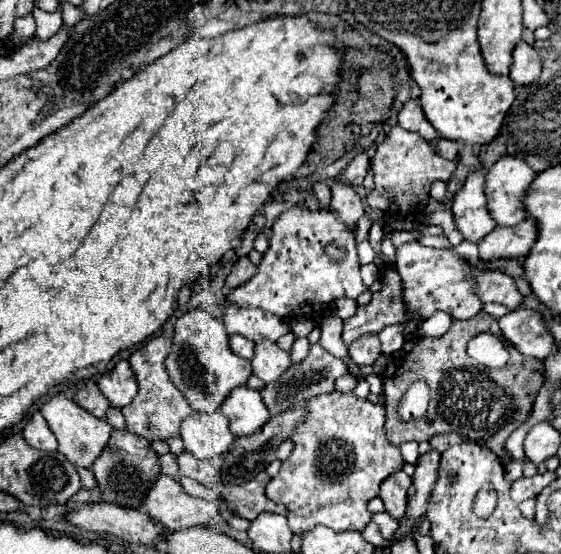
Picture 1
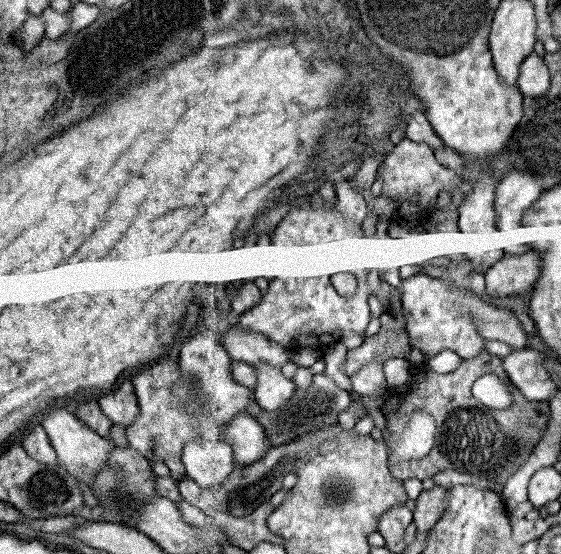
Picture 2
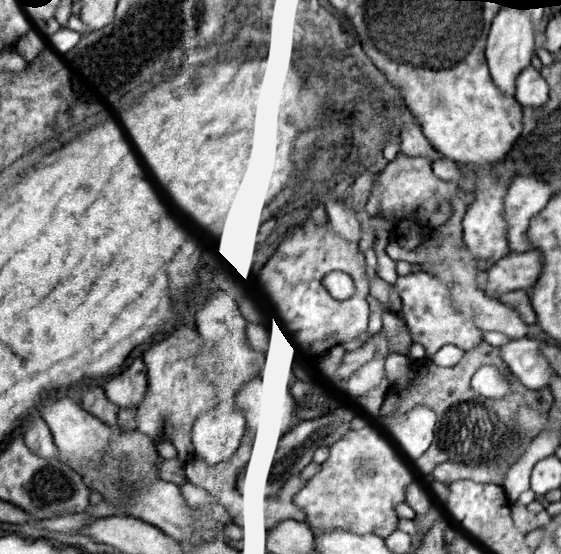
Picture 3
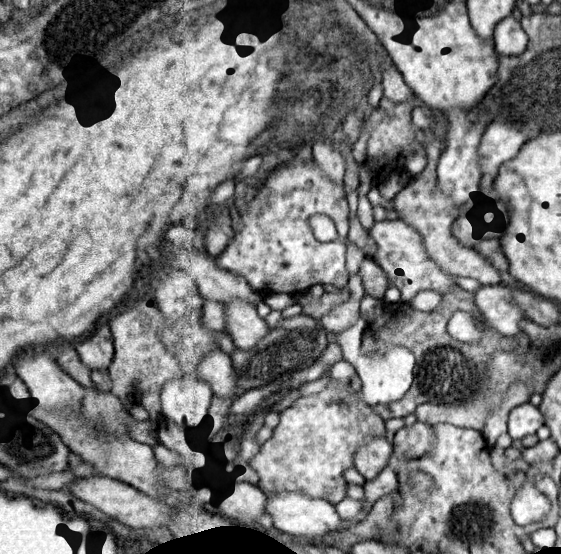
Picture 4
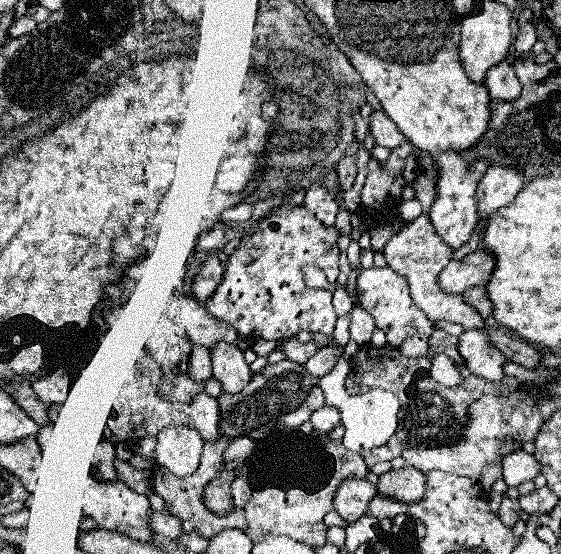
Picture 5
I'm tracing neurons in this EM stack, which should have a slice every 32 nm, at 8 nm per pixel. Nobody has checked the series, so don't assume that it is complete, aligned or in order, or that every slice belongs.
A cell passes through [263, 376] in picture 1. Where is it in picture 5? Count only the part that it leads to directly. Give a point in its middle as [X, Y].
[228, 361]

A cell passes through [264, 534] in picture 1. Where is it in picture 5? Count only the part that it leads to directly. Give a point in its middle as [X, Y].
[231, 548]

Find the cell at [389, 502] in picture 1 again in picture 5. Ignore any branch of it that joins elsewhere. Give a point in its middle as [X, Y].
[350, 501]

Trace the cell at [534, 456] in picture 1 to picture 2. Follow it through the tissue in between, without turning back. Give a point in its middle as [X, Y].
[547, 485]

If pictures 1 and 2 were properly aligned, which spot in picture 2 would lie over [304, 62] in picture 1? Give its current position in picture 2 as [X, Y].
[316, 76]

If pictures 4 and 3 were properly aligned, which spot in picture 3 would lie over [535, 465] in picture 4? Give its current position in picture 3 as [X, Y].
[557, 520]

